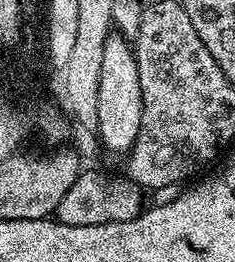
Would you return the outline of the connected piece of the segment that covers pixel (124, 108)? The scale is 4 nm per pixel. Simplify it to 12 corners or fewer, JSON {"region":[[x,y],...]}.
{"region":[[129,38],[102,47],[95,136],[127,154],[142,127]]}

